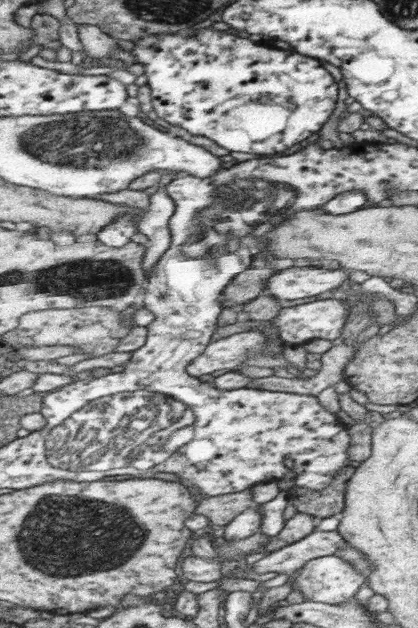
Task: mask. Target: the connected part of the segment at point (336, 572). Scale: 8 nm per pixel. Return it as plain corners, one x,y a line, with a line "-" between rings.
334,554
310,560
300,570
294,588
301,591
307,601
338,605
351,600
366,582
365,578
356,571
352,562

